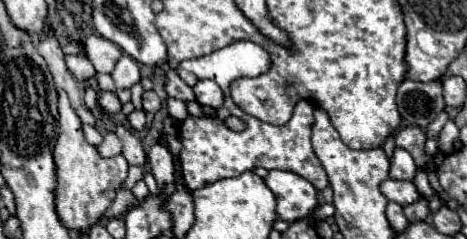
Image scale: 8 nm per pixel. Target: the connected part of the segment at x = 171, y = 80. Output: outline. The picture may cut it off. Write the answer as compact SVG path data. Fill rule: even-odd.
M168 70L166 72L168 76L168 84L166 84L166 92L170 98L176 98L176 100L182 100L182 102L196 102L196 96L194 96L194 90L184 84L178 74L174 70Z

